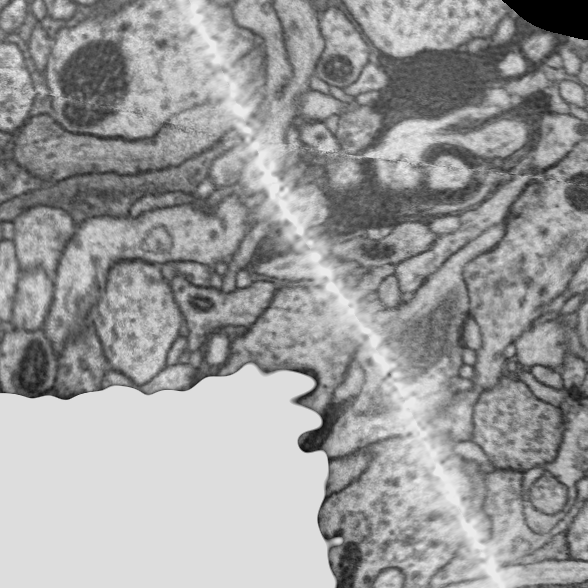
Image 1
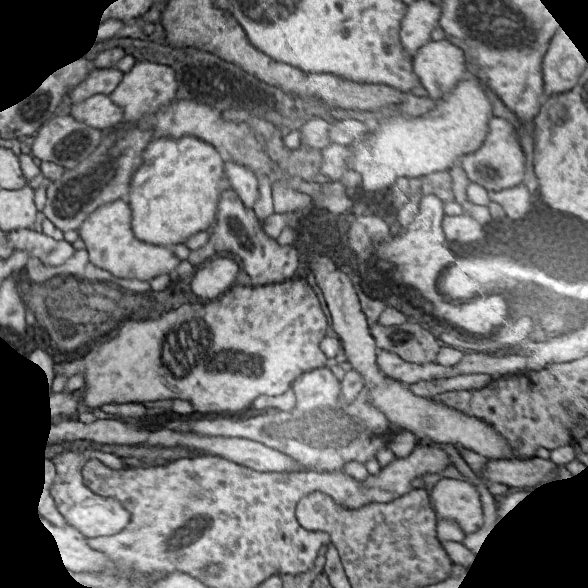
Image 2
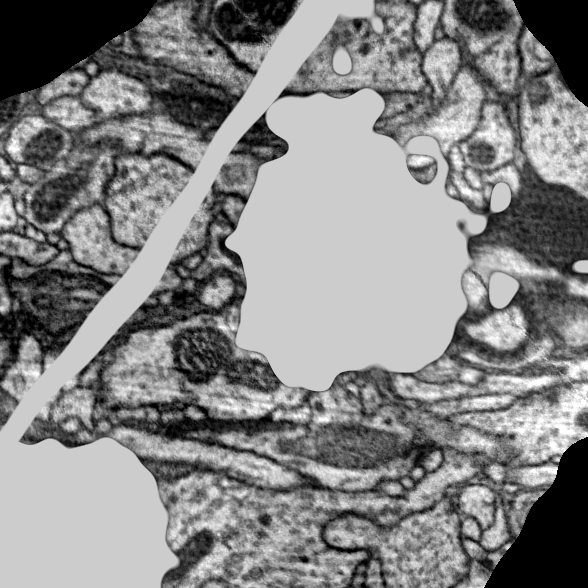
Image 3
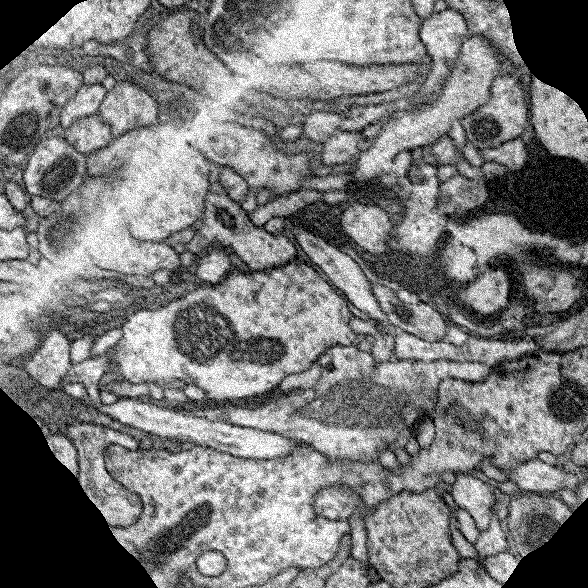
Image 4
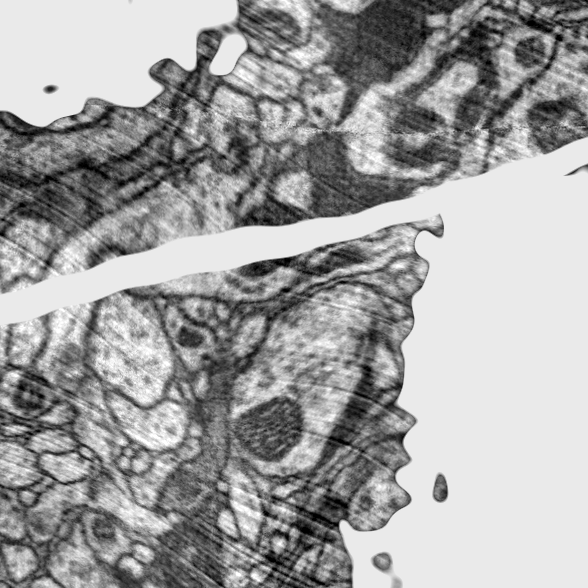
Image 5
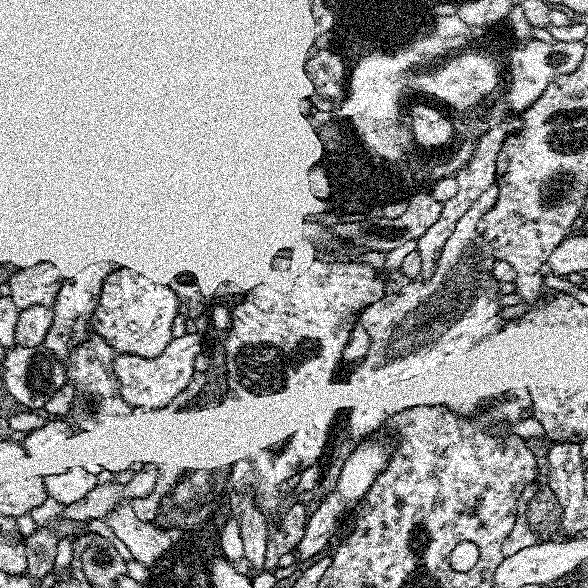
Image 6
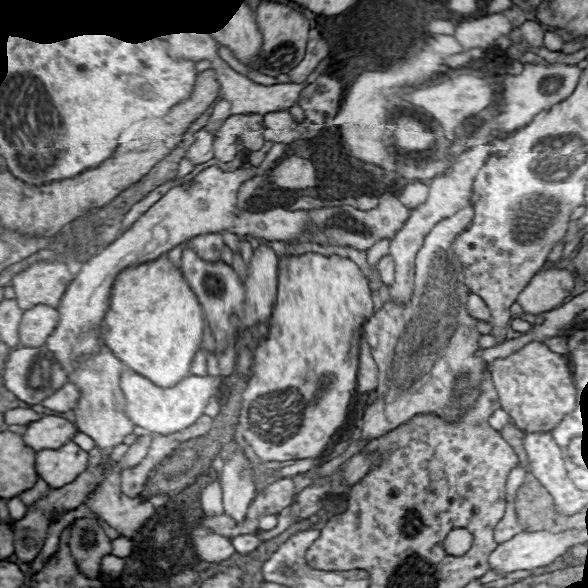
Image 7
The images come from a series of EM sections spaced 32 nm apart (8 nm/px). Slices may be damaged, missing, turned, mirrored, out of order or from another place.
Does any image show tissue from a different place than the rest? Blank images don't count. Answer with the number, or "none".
none

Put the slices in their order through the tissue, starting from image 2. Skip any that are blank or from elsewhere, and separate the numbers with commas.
2, 3, 4, 1, 6, 7, 5

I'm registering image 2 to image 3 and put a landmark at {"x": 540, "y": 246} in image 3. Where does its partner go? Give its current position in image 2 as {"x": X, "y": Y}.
{"x": 534, "y": 256}

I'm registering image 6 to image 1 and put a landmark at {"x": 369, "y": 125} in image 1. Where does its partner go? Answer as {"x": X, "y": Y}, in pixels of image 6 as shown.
{"x": 332, "y": 71}

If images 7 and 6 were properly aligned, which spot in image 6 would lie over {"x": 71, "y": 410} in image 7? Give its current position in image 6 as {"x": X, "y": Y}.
{"x": 72, "y": 410}

